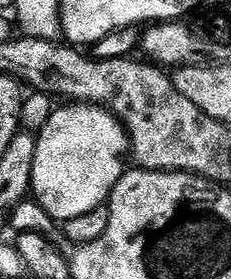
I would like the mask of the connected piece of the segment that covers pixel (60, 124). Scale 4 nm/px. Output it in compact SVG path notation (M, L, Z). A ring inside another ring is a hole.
M66 102L63 108L55 107L46 124L37 133L34 169L32 170L32 196L54 220L65 222L80 214L103 207L110 199L110 191L122 177L122 159L128 156L128 137L125 128L113 112L89 102Z

